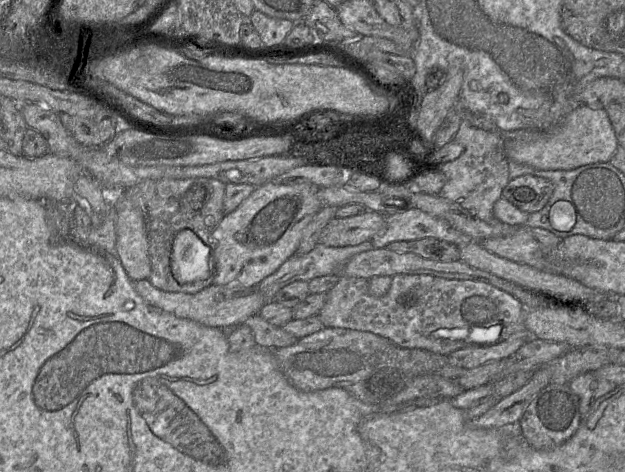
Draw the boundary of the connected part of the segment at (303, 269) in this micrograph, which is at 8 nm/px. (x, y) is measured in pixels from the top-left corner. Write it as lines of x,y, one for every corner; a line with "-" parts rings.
370,241
346,247
328,247
318,243
307,254
290,257
273,274
257,285
258,290
266,303
272,302
275,294
288,284
336,274
351,257
373,249

